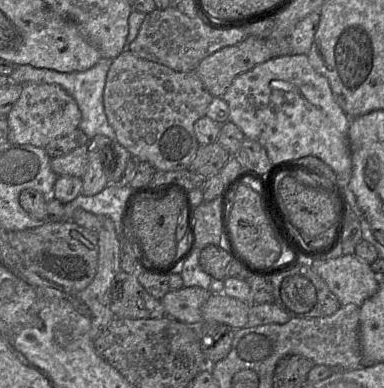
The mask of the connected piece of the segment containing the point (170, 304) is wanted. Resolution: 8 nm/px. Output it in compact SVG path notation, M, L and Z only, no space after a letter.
M183 286L178 290L169 290L160 301L167 316L196 326L202 321L201 307L210 294L209 289Z

